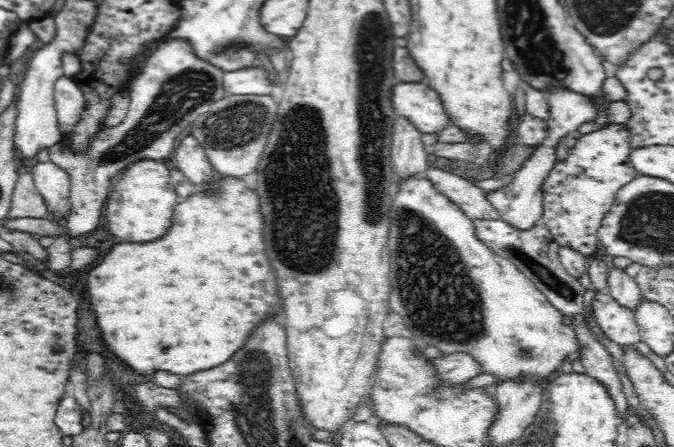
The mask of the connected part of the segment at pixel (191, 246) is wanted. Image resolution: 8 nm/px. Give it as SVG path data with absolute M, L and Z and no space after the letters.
M219 177L215 183L211 193L194 193L175 206L174 222L164 238L143 243L118 242L102 264L88 274L90 304L106 348L140 376L153 375L158 370L183 376L220 366L240 348L240 342L248 338L248 330L260 324L268 310L278 312L268 308L278 298L272 266L264 258L256 194L237 177Z

